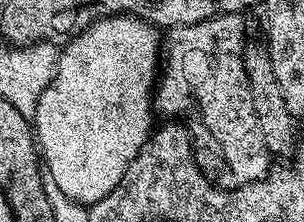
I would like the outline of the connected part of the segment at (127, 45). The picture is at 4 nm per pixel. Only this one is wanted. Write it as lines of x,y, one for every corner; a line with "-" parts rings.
107,16
90,24
84,32
62,45
53,82
37,102
33,135
50,183
79,204
93,205
125,178
125,170
151,137
153,93
161,68
161,36
154,24
137,16

